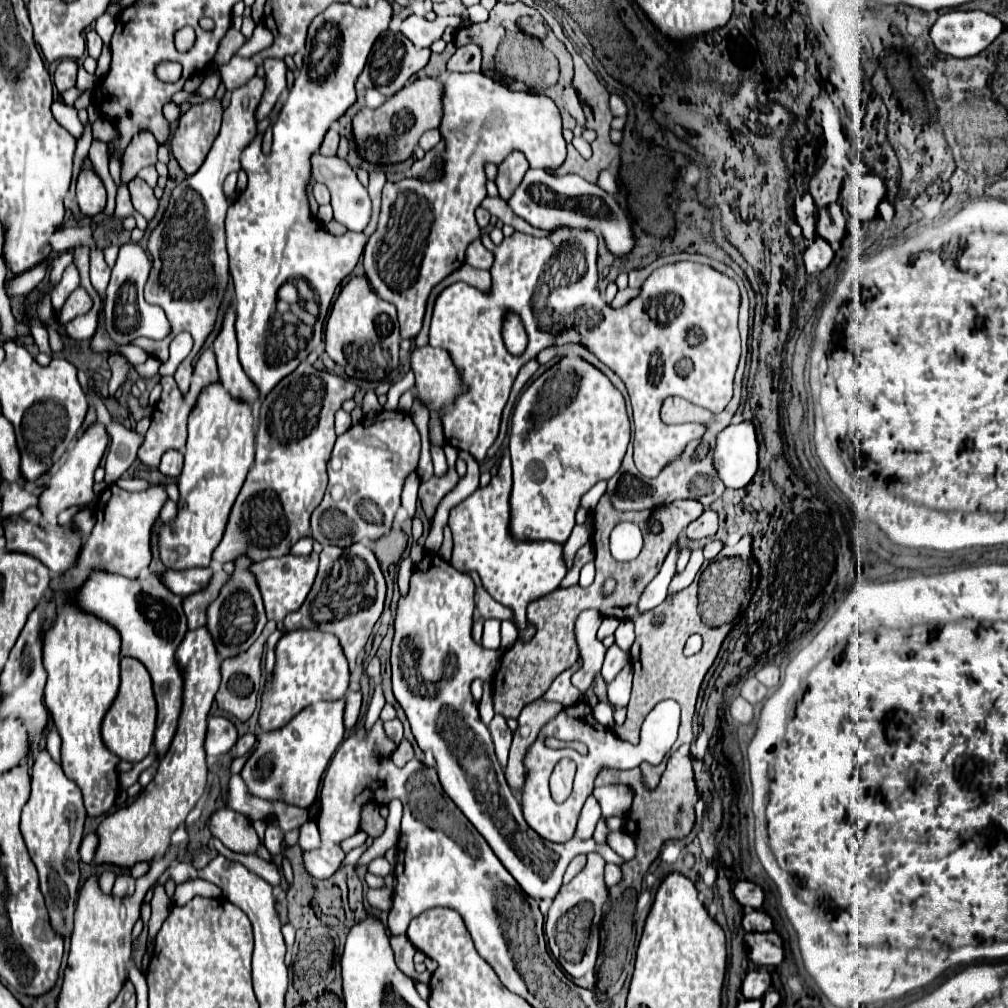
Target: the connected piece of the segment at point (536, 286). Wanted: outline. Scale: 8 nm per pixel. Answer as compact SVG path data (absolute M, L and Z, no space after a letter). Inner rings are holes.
M553 229L551 235L547 235L547 237L531 237L531 235L525 235L525 233L515 231L511 237L505 237L501 245L493 244L489 234L482 235L481 240L484 245L488 243L489 249L493 251L493 255L495 255L495 261L493 261L493 267L491 267L491 277L493 277L491 293L485 295L485 293L477 291L475 287L471 287L471 285L467 285L467 283L453 283L451 287L447 287L447 289L442 291L441 295L437 297L429 331L429 345L447 349L447 353L451 353L451 361L455 361L455 367L459 369L459 377L461 377L461 381L463 381L463 385L465 385L463 393L461 393L451 405L445 405L445 407L441 409L441 421L443 421L445 441L447 441L451 447L455 447L457 451L467 451L467 453L471 453L479 463L485 459L487 449L489 449L489 447L493 445L493 441L497 439L499 423L501 423L501 413L503 413L503 407L505 407L505 403L507 403L507 399L509 399L509 391L511 391L511 385L513 385L519 369L521 369L527 361L535 359L535 357L539 355L539 351L543 351L543 349L547 349L547 347L551 347L551 345L579 343L579 345L587 347L587 351L591 351L601 363L605 363L611 371L615 371L615 373L621 377L621 381L623 381L625 387L627 387L631 405L633 405L633 425L635 431L633 460L635 467L643 477L655 477L669 461L681 457L681 453L683 453L683 449L685 449L685 445L687 445L689 441L699 439L699 437L703 437L703 433L705 433L705 425L671 425L671 427L665 425L665 423L661 421L661 417L659 417L659 409L661 409L661 403L663 403L667 397L679 395L679 397L683 397L683 399L687 399L687 401L691 401L691 403L695 403L695 405L701 405L701 407L709 409L711 413L721 413L721 411L727 407L727 403L731 401L731 397L733 397L733 377L735 377L735 369L737 369L737 363L739 363L741 341L739 341L739 331L737 331L739 287L737 287L737 283L735 283L733 279L729 279L727 275L723 275L723 273L719 273L719 271L715 271L715 269L711 269L711 267L707 267L707 265L699 265L699 263L691 263L691 261L679 261L679 263L673 263L673 265L663 265L663 267L655 269L655 271L647 277L647 281L645 281L643 287L641 287L639 297L631 299L627 305L623 305L623 307L619 307L619 309L613 309L609 303L603 301L601 291L599 291L599 287L597 287L599 273L597 273L597 235L595 235L595 233L587 233L587 229ZM507 309L513 309L515 313L521 315L521 319L523 319L523 323L525 323L525 331L527 331L527 335L529 335L527 351L525 351L521 357L511 355L511 353L505 349L505 345L501 343L501 321L503 321L503 315L507 313ZM571 329L575 329L575 331L579 333L579 339L555 339L555 335L559 335L561 331L571 331ZM689 331L693 331L693 341L691 341L691 343L687 341Z

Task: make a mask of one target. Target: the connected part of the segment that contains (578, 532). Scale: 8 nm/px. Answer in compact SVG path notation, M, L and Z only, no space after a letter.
M577 525L577 527L573 529L573 533L571 533L569 541L565 543L565 553L563 553L563 557L565 557L567 571L569 571L569 569L571 569L571 565L573 565L573 559L575 559L577 549L579 549L585 541L587 541L587 527L585 527L585 525Z

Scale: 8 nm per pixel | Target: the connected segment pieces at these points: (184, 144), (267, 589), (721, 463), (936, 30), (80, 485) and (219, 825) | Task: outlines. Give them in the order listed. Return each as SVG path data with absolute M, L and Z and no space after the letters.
M207 99L195 107L191 107L181 119L179 127L171 133L169 149L171 155L177 159L179 167L193 175L203 165L211 143L219 135L221 127L221 101Z
M289 553L289 555L283 555L283 557L259 561L259 563L253 565L253 573L259 581L259 589L261 589L261 595L263 595L268 620L283 621L288 613L297 611L301 607L307 593L311 591L313 579L317 575L317 563L319 563L317 553L309 553L309 555Z
M751 421L729 425L717 435L713 461L717 477L729 489L745 487L757 473L757 435Z
M947 11L929 29L933 45L951 57L973 57L987 49L1001 33L997 17L983 11Z
M95 423L91 425L75 443L73 449L69 449L67 453L67 459L65 463L59 467L59 471L49 479L45 491L39 495L39 511L41 511L41 527L55 527L57 525L57 515L69 507L75 507L75 505L85 505L85 503L91 503L95 499L95 493L93 493L93 473L95 469L99 467L99 461L105 453L109 445L109 437L107 437L107 431L103 425Z
M217 809L209 821L207 827L213 837L217 837L225 847L237 853L255 853L259 847L259 837L249 821L243 819L241 813L235 813L231 809Z

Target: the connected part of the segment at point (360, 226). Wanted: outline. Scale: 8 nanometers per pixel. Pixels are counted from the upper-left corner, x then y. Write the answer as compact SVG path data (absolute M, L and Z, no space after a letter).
M313 153L311 155L311 175L315 181L327 185L327 189L331 191L331 207L335 211L335 219L343 223L349 231L363 231L365 225L369 223L371 199L369 199L367 189L359 183L355 171L347 165L347 161L339 157L325 157L321 153Z

